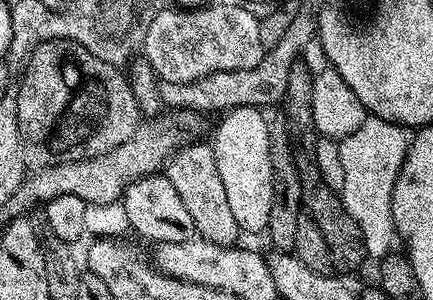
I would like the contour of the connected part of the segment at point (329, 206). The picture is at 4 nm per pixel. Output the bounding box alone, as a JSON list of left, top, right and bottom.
[282,85,369,272]

